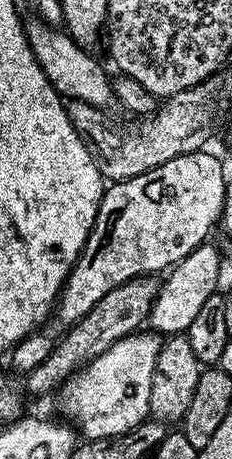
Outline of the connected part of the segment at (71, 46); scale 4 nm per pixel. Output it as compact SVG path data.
M34 20L34 23L29 23L26 26L26 36L30 39L30 47L40 64L40 68L44 72L44 76L48 76L48 80L58 89L58 93L62 95L63 99L69 100L75 98L76 100L87 102L93 106L101 106L103 108L113 107L115 105L114 83L111 75L106 75L105 68L90 55L93 53L87 52L83 47L79 46L69 34L65 32L59 32L57 34L54 30L57 29L47 28L38 20Z

